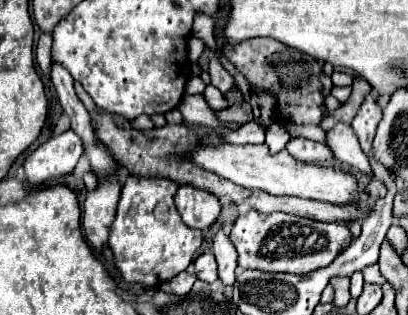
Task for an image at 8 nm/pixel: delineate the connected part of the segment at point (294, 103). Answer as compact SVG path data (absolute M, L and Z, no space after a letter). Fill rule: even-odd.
M251 38L239 44L225 44L223 54L245 74L245 78L259 88L267 88L277 96L277 116L293 124L319 124L325 114L325 96L331 90L331 82L323 84L321 64L273 38Z

